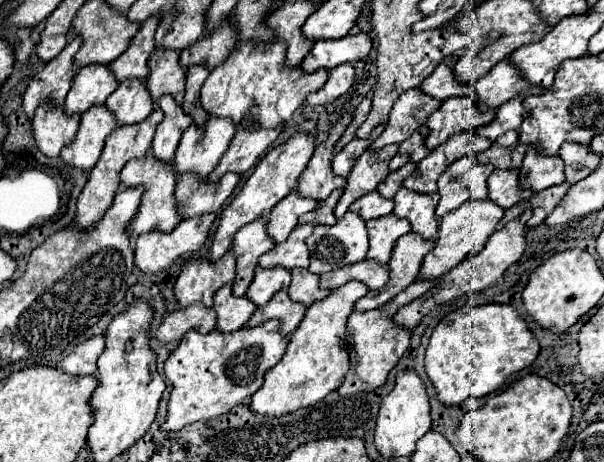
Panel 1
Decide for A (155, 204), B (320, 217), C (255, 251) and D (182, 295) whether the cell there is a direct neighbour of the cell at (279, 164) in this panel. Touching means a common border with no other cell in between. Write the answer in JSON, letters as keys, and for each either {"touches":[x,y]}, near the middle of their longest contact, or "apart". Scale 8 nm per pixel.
{"A":"apart","B":"apart","C":{"touches":[242,228]},"D":{"touches":[216,260]}}

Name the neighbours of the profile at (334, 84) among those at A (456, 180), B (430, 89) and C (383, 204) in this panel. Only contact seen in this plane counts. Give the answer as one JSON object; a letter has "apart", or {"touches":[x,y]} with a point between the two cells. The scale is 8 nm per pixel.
{"A":"apart","B":"apart","C":"apart"}

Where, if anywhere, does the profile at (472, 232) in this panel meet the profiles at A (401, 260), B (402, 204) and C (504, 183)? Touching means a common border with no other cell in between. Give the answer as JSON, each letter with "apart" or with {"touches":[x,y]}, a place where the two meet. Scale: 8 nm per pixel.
{"A":{"touches":[423,259]},"B":{"touches":[437,230]},"C":{"touches":[495,203]}}

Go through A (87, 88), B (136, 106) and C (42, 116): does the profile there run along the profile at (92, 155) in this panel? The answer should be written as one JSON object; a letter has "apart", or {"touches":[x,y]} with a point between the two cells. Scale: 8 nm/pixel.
{"A":{"touches":[91,107]},"B":{"touches":[112,113]},"C":{"touches":[73,139]}}

